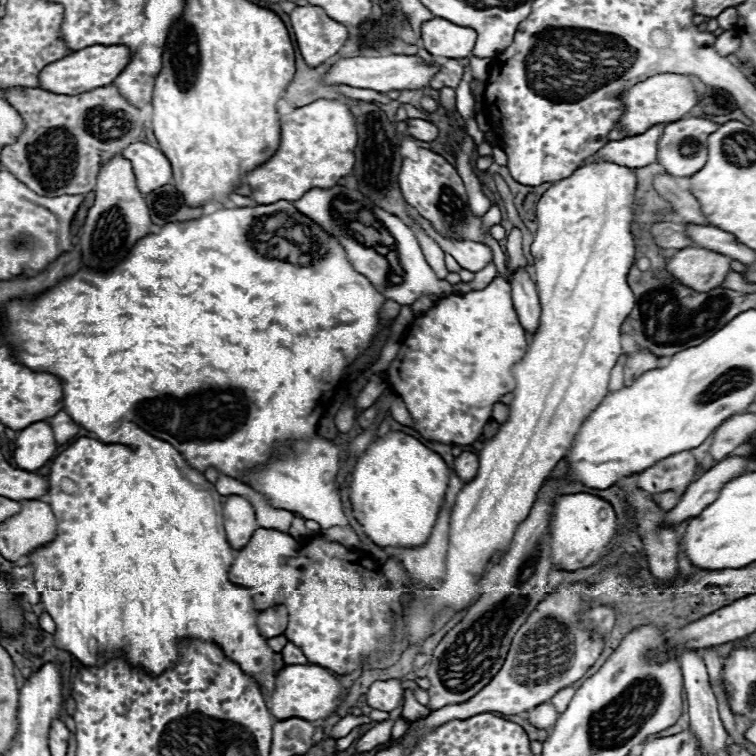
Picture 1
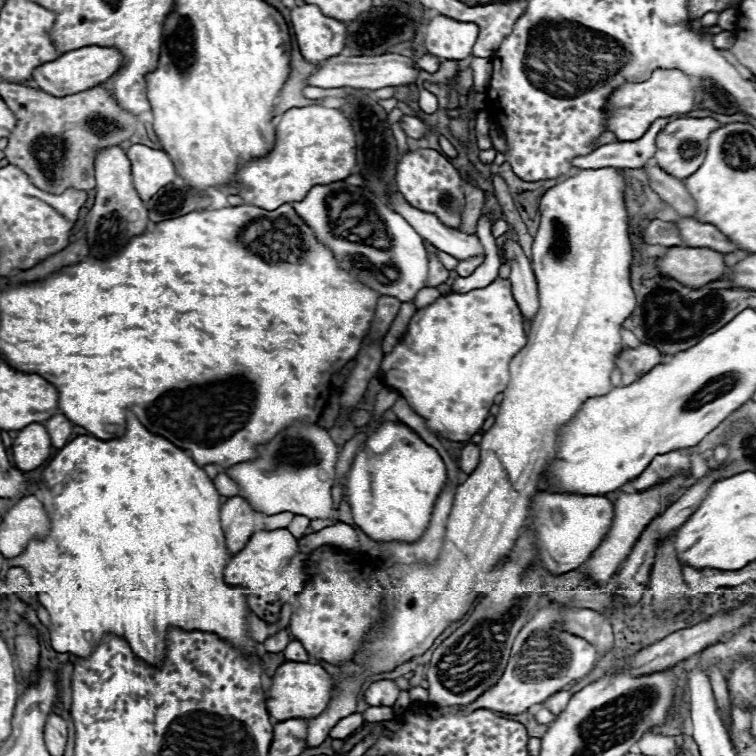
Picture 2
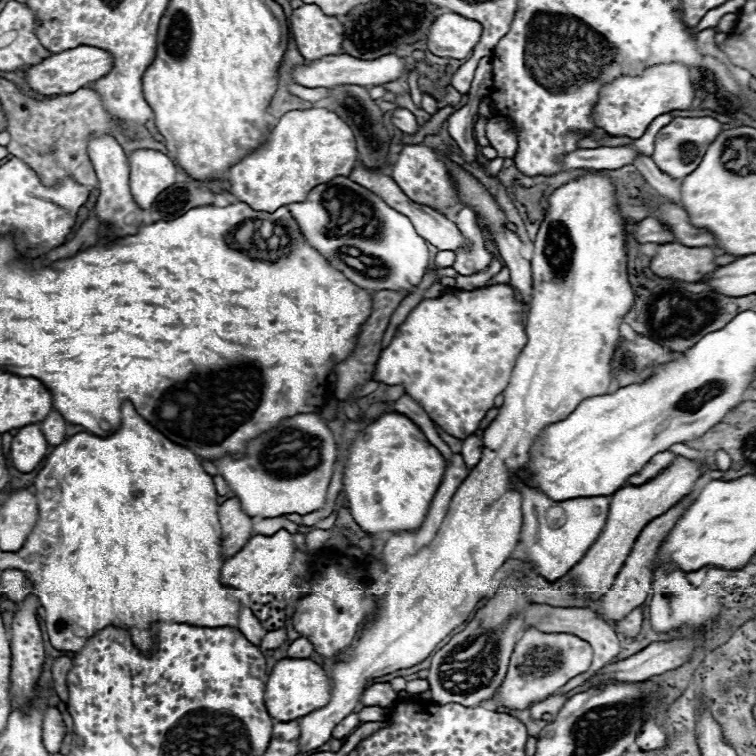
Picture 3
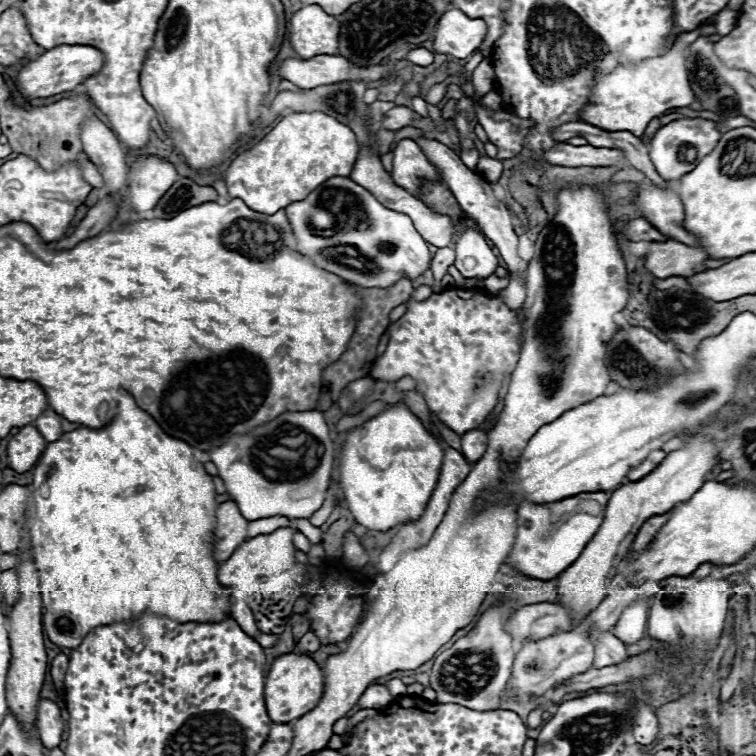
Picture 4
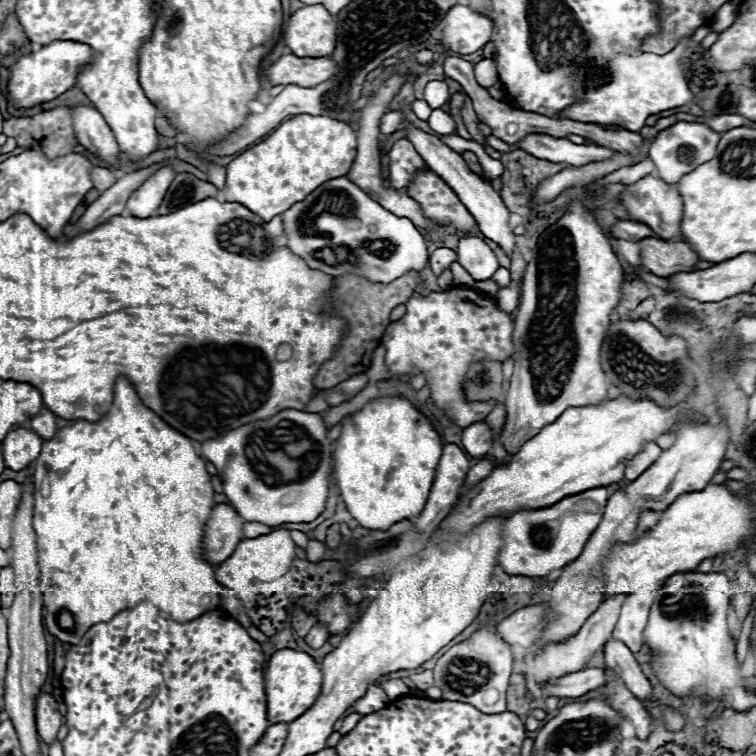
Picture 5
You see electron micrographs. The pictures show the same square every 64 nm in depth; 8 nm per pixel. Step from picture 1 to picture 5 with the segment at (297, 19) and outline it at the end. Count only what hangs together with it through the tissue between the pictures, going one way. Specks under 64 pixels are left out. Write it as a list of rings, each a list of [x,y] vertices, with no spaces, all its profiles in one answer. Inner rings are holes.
[[[322,4],[304,6],[286,20],[282,38],[296,56],[330,56],[336,46],[336,22]]]

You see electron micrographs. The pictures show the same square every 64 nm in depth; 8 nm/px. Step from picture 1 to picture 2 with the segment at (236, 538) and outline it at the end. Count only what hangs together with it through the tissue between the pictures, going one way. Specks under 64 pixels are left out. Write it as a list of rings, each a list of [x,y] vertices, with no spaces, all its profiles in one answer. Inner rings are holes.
[[[232,496],[222,504],[220,520],[230,554],[240,552],[256,532],[256,512],[240,496]]]

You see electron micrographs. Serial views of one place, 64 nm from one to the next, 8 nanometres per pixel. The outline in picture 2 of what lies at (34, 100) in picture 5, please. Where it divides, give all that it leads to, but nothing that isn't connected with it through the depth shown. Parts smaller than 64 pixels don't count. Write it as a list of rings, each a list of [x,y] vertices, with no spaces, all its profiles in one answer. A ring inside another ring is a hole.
[[[82,46],[78,50],[70,50],[60,54],[56,60],[50,60],[38,68],[34,68],[32,72],[32,82],[36,88],[40,88],[42,92],[48,92],[52,96],[68,96],[68,94],[76,94],[88,88],[94,88],[102,82],[106,82],[118,68],[122,62],[122,54],[114,48],[102,48],[102,46]]]

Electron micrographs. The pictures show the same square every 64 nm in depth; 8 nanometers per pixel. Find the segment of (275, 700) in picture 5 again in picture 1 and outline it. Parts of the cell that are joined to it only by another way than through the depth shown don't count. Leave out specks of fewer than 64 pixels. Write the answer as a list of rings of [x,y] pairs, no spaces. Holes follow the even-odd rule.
[[[288,664],[276,674],[276,686],[268,700],[270,712],[276,720],[286,720],[286,716],[302,716],[304,720],[328,718],[342,700],[342,684],[318,664]]]

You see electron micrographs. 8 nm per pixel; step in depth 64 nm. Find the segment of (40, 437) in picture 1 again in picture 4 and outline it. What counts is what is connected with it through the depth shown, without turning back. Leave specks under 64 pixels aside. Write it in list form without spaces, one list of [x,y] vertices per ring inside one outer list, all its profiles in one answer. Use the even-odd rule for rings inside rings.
[[[24,426],[20,428],[14,436],[8,438],[8,464],[16,472],[26,472],[30,470],[40,454],[46,448],[46,440],[34,426]]]

